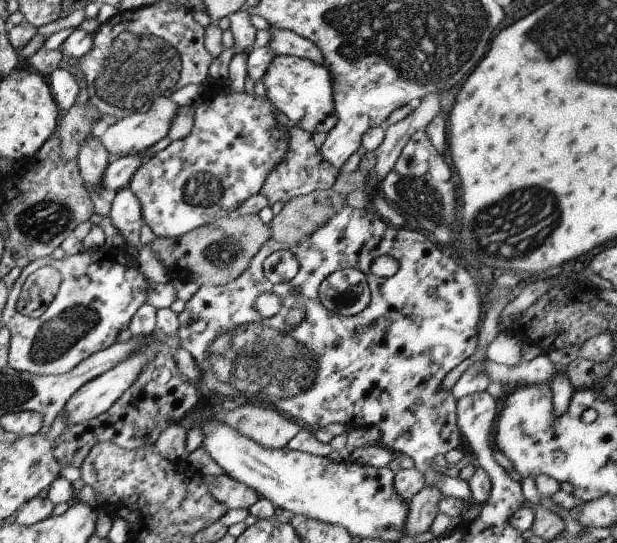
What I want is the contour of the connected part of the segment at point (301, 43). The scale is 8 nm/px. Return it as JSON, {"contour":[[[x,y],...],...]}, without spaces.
{"contour":[[[269,27],[270,39],[267,46],[274,54],[297,56],[313,60],[316,64],[323,64],[321,52],[313,45],[312,41],[297,35],[294,31]]]}

